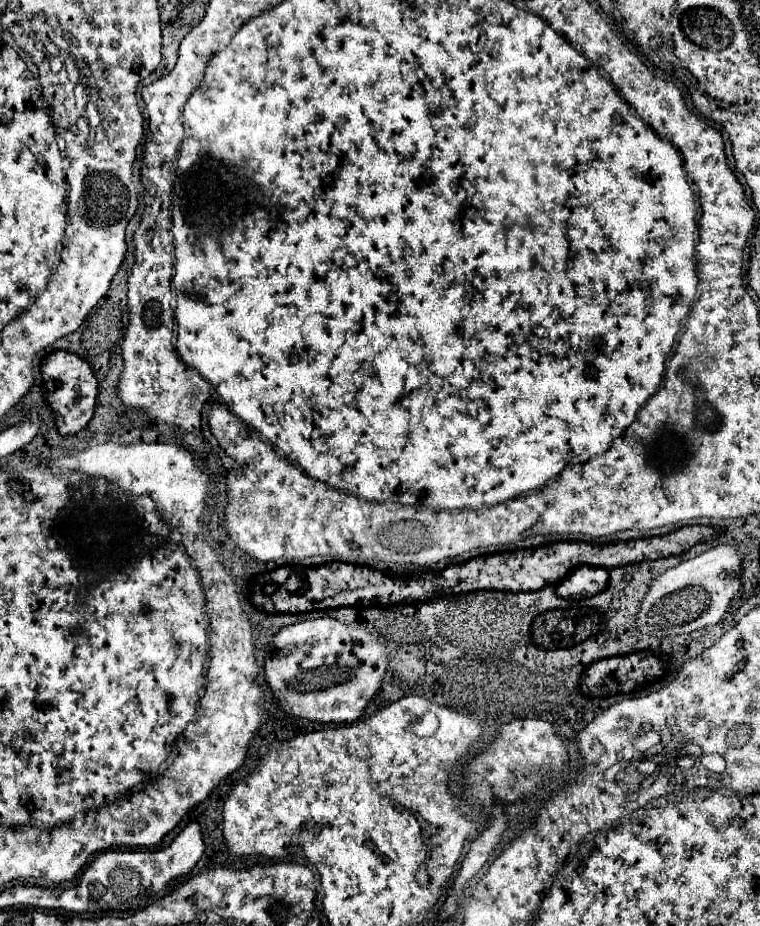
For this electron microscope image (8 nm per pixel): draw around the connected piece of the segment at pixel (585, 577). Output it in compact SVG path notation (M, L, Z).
M580 566L568 578L556 584L556 594L566 600L590 598L608 586L608 570L594 566Z

